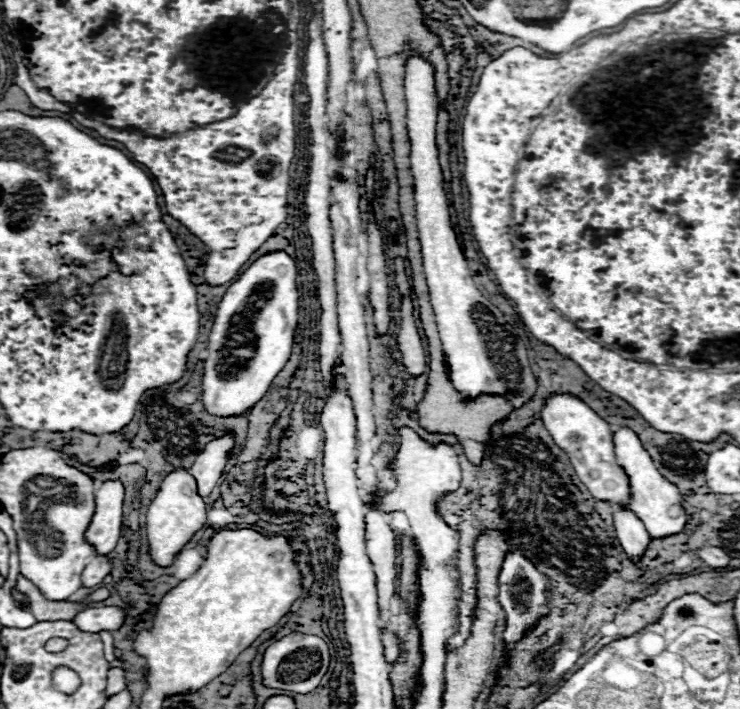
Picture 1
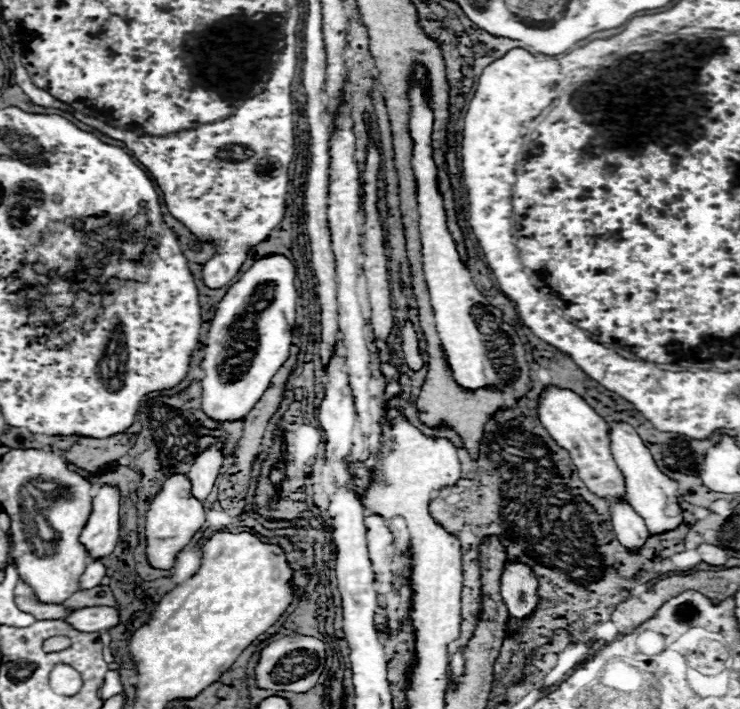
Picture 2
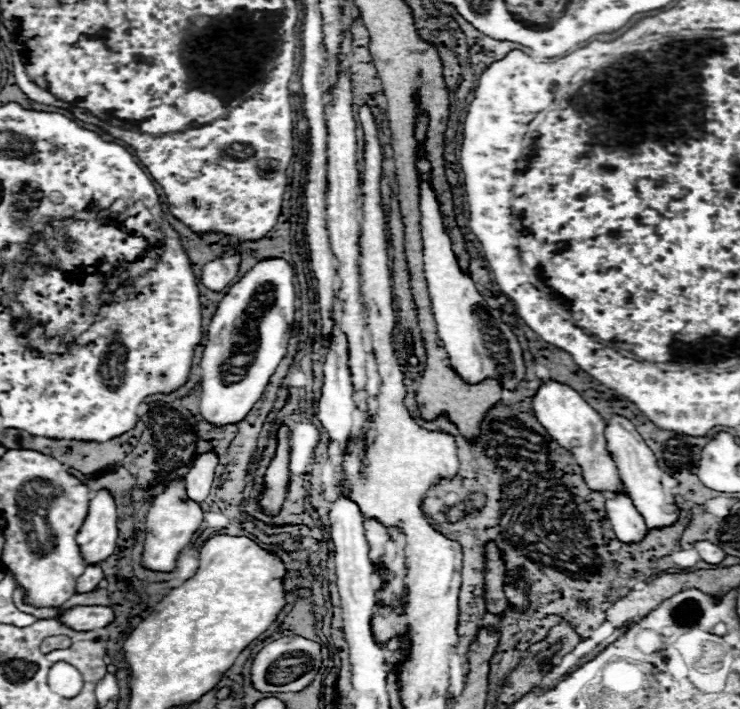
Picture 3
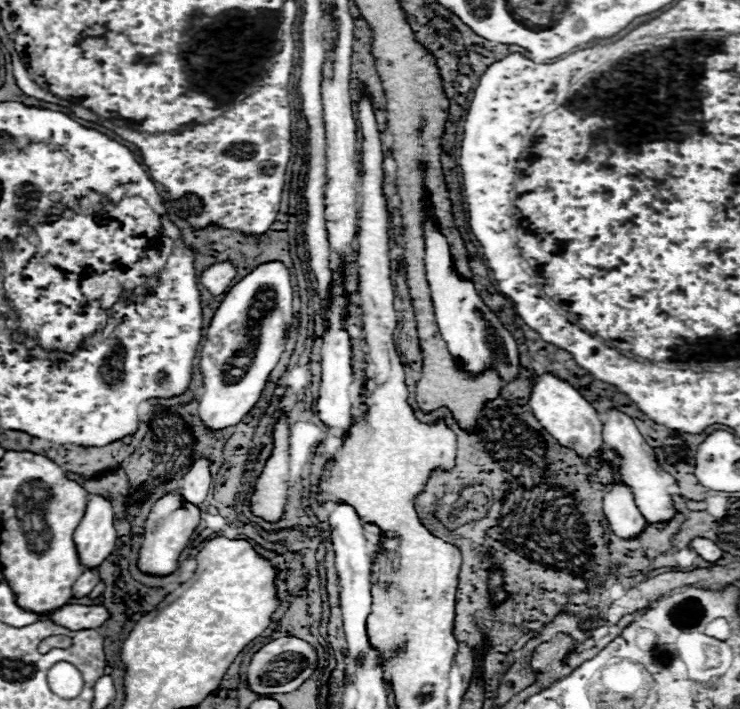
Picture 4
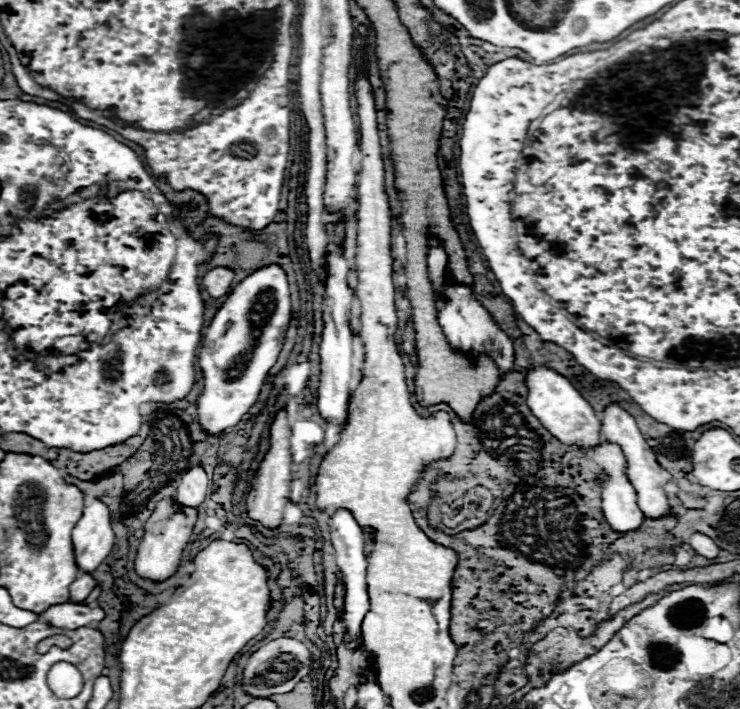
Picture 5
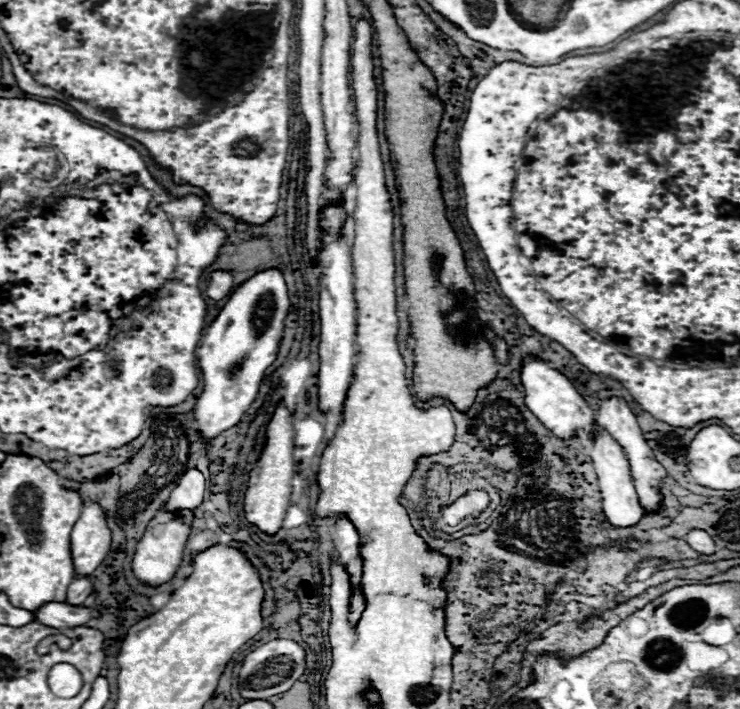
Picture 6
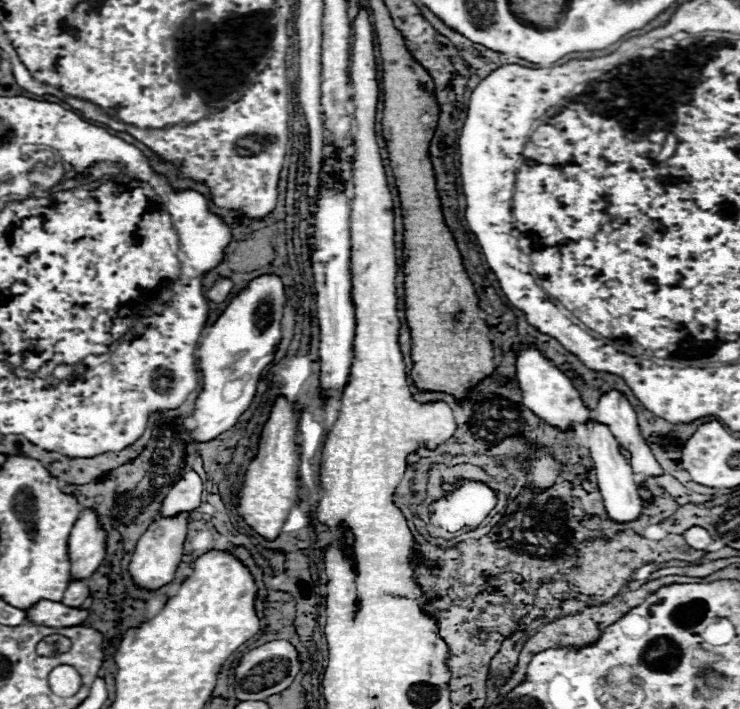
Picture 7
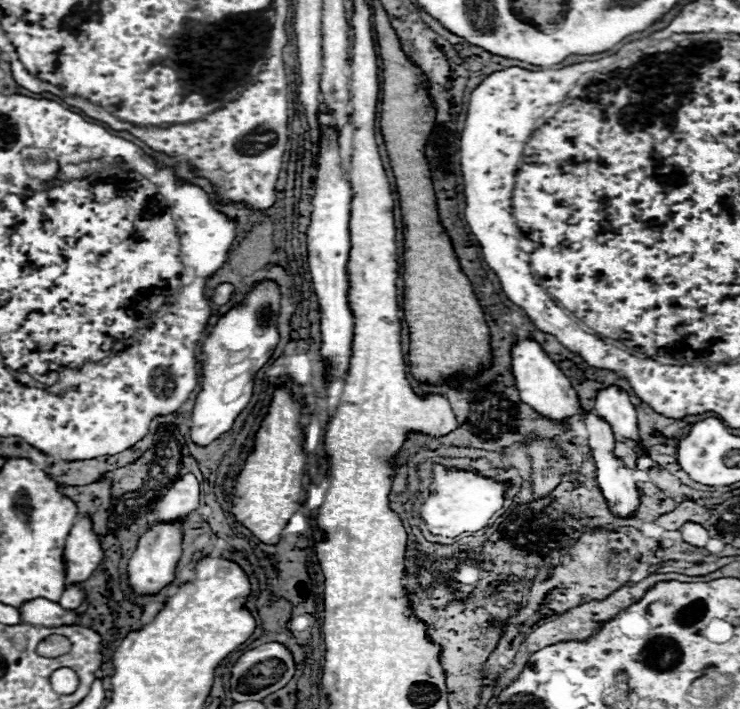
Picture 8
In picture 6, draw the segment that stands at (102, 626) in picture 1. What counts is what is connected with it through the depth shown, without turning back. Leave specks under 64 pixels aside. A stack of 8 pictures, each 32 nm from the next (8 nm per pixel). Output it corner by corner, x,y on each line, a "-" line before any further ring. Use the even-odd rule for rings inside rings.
48,602
42,604
34,614
34,620
42,620
42,624
54,624
54,628
76,628
86,626
88,620
96,618
98,612
84,606
68,606
64,602

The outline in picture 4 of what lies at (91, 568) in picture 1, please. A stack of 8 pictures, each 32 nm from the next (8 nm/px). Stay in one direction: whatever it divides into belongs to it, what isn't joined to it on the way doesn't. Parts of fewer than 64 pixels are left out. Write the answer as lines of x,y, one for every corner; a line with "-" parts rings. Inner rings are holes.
84,570
84,574
74,582
74,596
76,598
88,596
98,582
100,582
100,578
98,578
96,570

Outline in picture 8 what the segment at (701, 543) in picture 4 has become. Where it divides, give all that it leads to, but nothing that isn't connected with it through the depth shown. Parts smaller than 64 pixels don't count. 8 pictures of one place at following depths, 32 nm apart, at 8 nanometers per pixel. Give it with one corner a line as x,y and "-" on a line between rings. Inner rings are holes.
686,522
680,532
682,532
682,538
694,546
706,546
706,542
710,540
706,528
702,528
700,524
694,524
694,522

